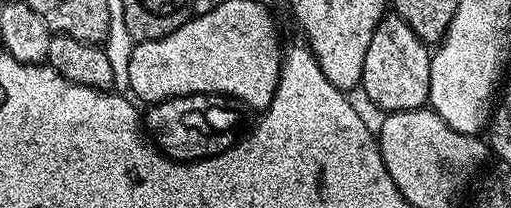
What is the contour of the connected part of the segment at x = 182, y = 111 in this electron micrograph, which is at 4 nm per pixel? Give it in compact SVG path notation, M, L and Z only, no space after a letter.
M187 94L149 105L147 110L142 118L143 125L149 131L164 130L162 153L175 162L197 162L226 152L236 145L249 125L247 116L243 114L245 111L222 94Z

